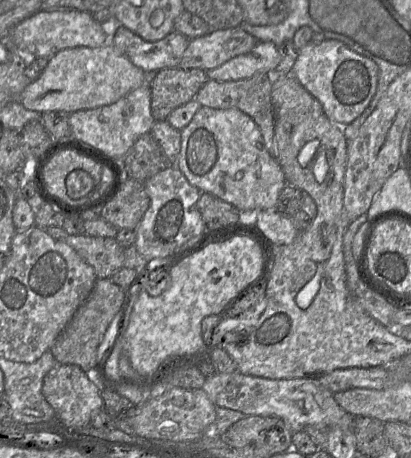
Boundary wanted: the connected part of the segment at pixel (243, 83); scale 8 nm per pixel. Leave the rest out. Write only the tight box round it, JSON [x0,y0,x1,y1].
[195,73,276,158]

